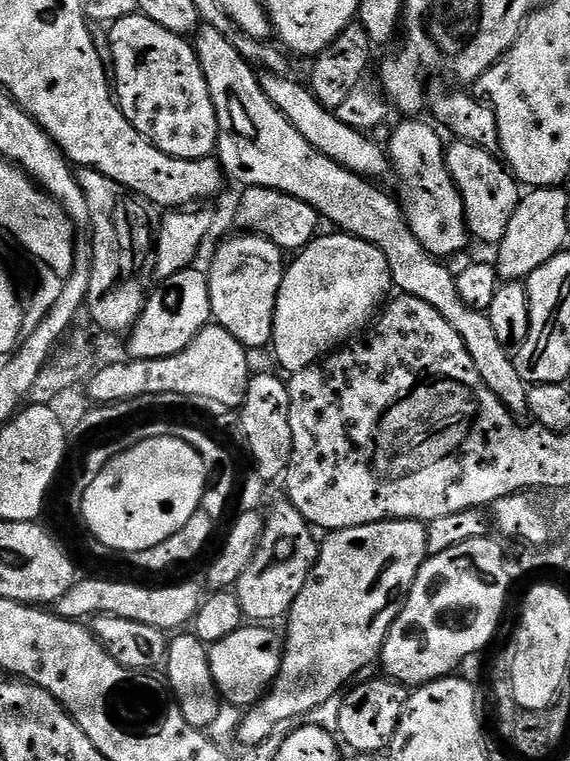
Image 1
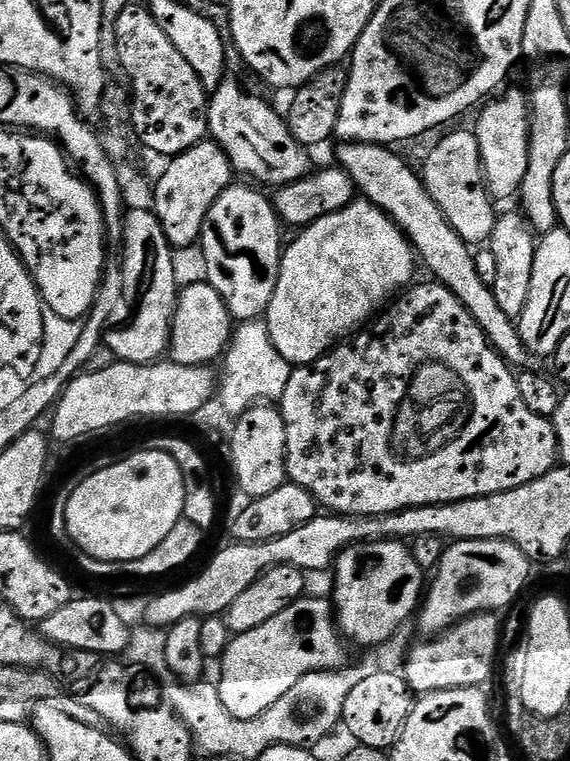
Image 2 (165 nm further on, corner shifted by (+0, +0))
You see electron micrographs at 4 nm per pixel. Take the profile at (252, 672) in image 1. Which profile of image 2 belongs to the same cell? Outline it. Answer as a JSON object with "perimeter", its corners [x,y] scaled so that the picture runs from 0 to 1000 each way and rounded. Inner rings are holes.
{"perimeter":[[[535,782],[495,802],[495,807],[481,807],[474,817],[460,817],[460,823],[446,823],[446,828],[409,834],[382,873],[382,903],[389,926],[411,943],[451,943],[533,886],[586,882],[612,871],[612,848],[589,823],[584,795],[568,788]]]}

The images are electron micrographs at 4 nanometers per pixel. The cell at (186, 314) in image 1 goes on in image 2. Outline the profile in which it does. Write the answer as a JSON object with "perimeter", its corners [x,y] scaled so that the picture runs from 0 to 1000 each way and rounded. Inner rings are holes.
{"perimeter":[[[368,372],[318,377],[316,394],[302,419],[300,477],[319,481],[365,481],[395,465],[407,443],[411,422],[400,411],[396,397]]]}

